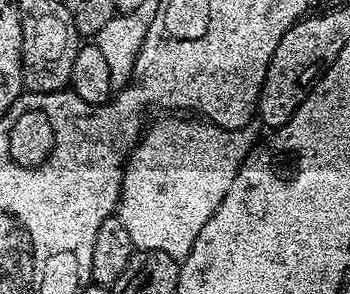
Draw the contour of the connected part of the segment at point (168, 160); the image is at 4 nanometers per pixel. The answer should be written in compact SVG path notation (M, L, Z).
M166 114L161 118L163 120L143 131L126 167L122 169L122 193L118 195L116 214L120 222L124 222L135 249L164 250L164 254L181 262L192 250L192 242L196 242L200 230L204 230L204 222L208 222L208 218L216 214L216 206L224 202L224 194L228 194L232 178L236 178L240 166L254 145L259 143L259 125L251 122L228 129L211 124L205 118L183 118L178 114Z

